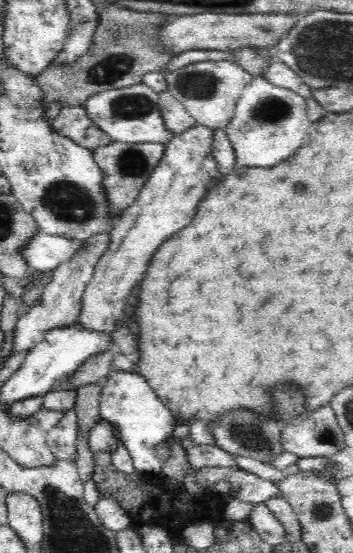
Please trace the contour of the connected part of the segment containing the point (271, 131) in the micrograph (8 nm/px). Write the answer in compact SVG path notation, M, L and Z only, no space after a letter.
M254 76L237 102L233 119L224 129L235 151L235 167L271 168L293 156L303 146L311 124L306 100L291 90L273 86L262 76Z

